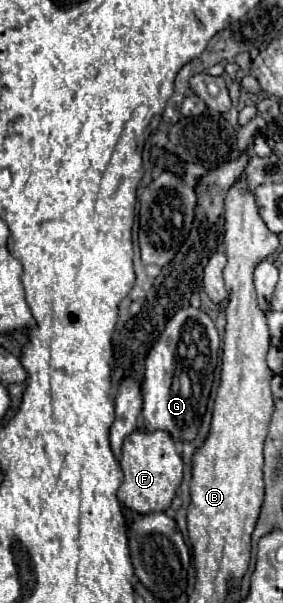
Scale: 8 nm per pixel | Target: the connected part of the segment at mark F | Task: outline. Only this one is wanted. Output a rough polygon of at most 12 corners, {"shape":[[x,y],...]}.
{"shape":[[138,428],[124,440],[118,500],[164,512],[184,462],[170,434]]}

